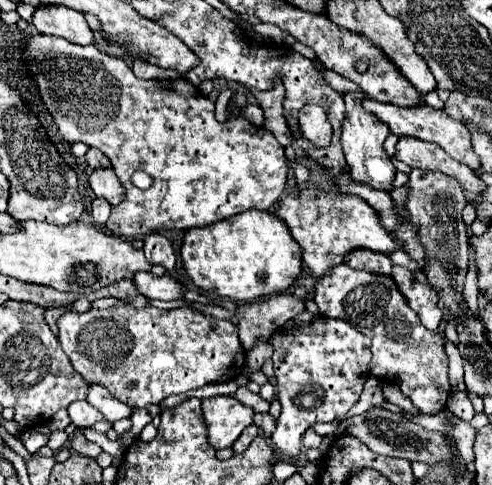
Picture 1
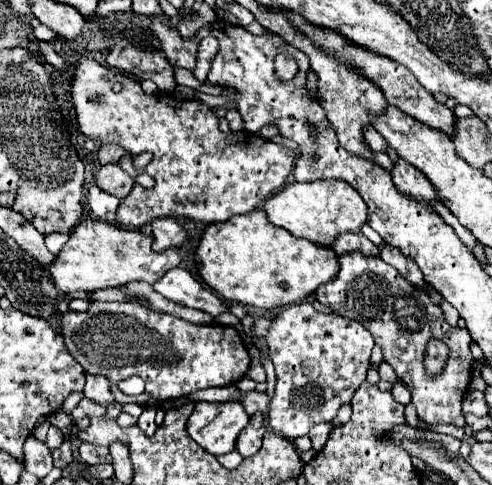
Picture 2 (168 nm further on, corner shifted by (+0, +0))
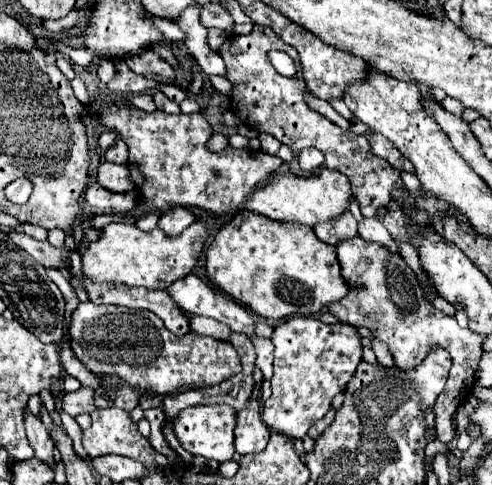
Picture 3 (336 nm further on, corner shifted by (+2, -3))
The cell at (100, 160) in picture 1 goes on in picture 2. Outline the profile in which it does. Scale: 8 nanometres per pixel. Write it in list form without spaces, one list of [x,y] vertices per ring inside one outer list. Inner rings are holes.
[[[101,145],[99,147],[99,163],[115,163],[125,155],[125,149],[119,145]]]

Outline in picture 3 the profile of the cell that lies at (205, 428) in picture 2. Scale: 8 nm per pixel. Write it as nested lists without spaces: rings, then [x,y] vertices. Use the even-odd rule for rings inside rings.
[[[215,404],[215,406],[185,408],[185,412],[181,412],[181,416],[177,416],[177,420],[173,420],[173,424],[175,424],[175,434],[187,452],[199,454],[207,460],[217,460],[217,462],[225,462],[225,460],[233,458],[233,454],[235,454],[233,430],[237,426],[237,416],[231,406]]]

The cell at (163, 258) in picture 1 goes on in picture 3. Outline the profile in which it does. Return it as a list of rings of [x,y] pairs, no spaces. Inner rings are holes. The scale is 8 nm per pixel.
[[[171,208],[169,212],[163,212],[159,218],[159,228],[165,232],[165,236],[175,238],[179,236],[187,226],[191,226],[195,222],[195,216],[191,214],[191,210],[185,208]]]

